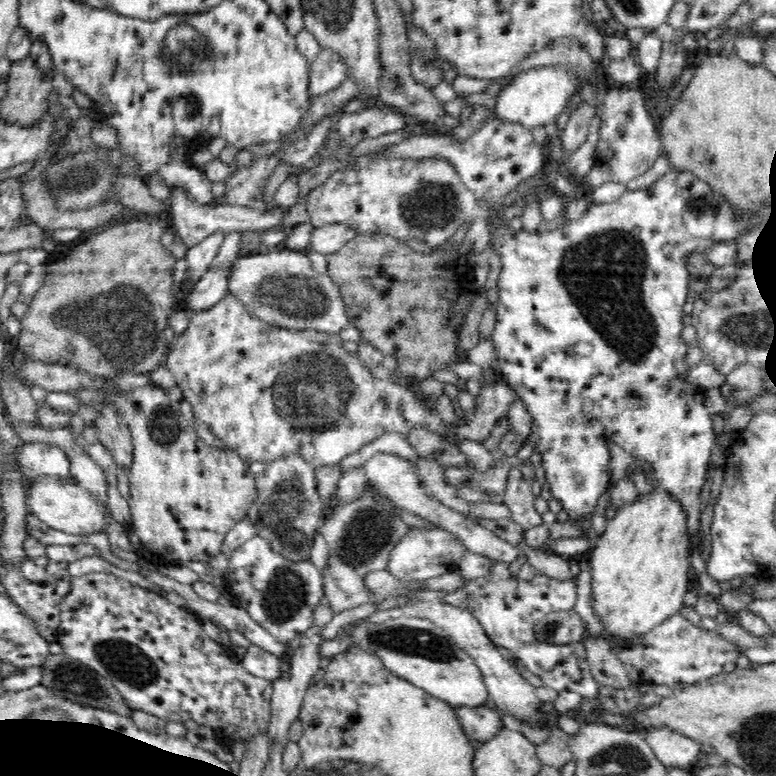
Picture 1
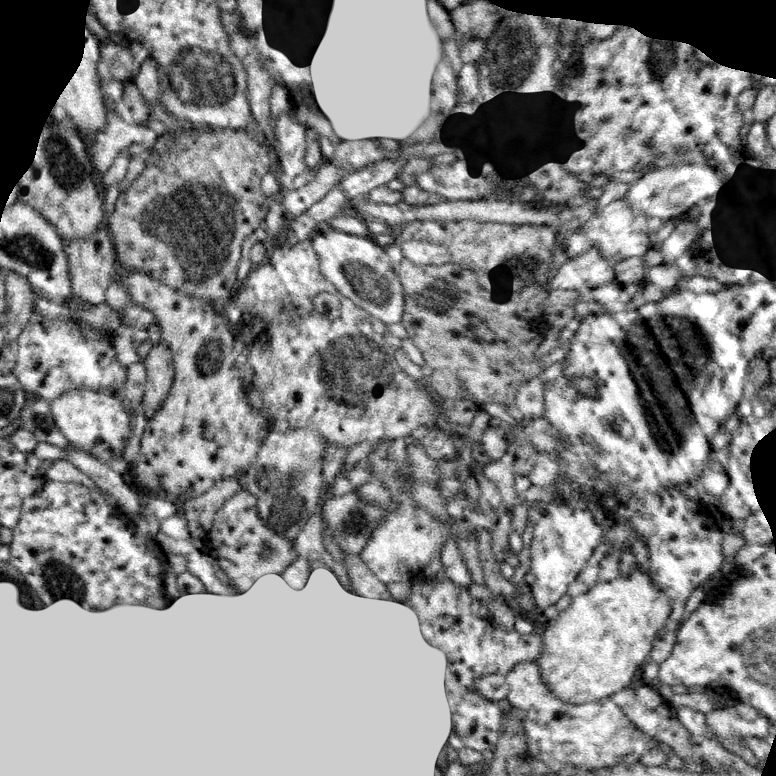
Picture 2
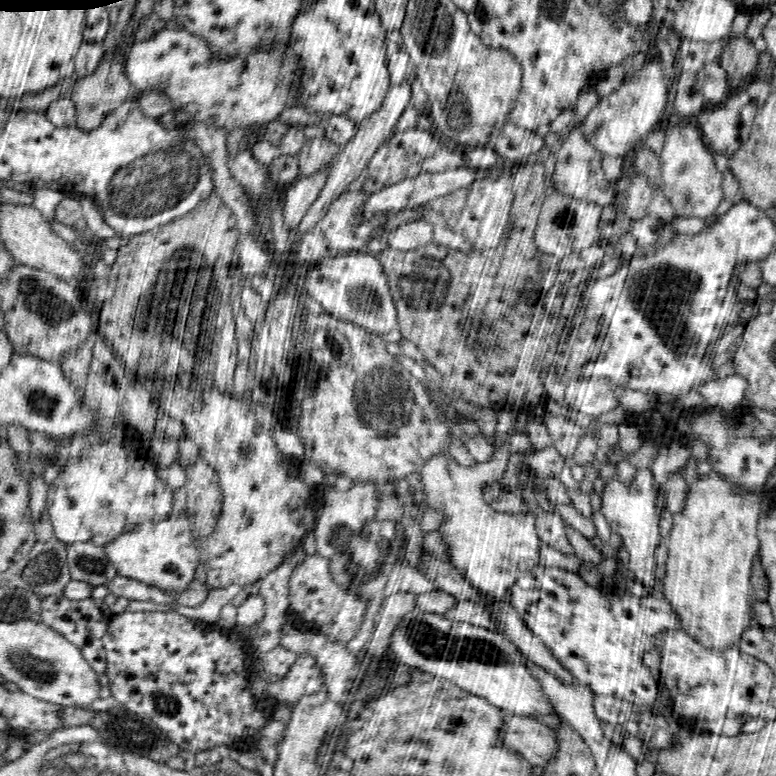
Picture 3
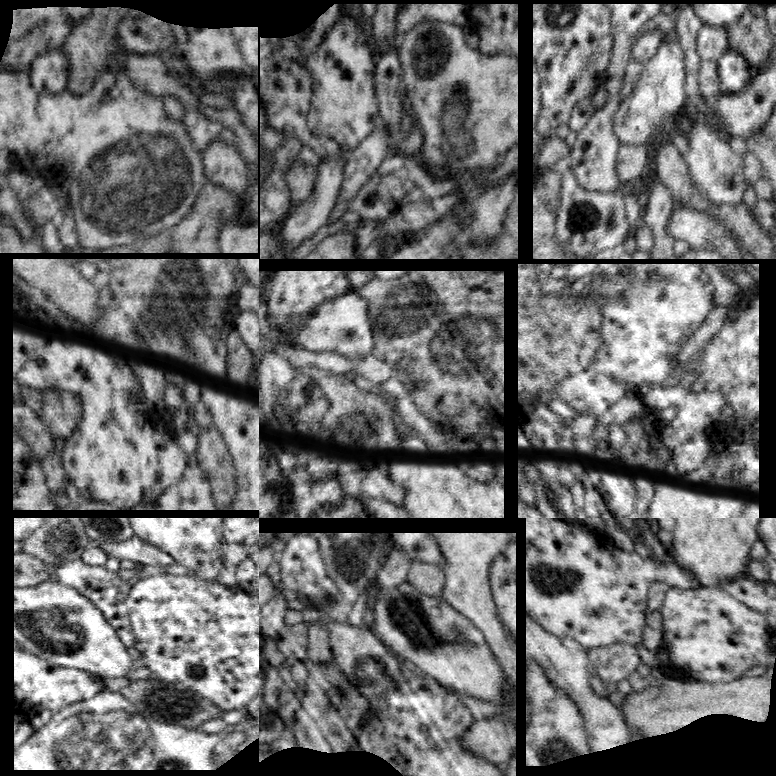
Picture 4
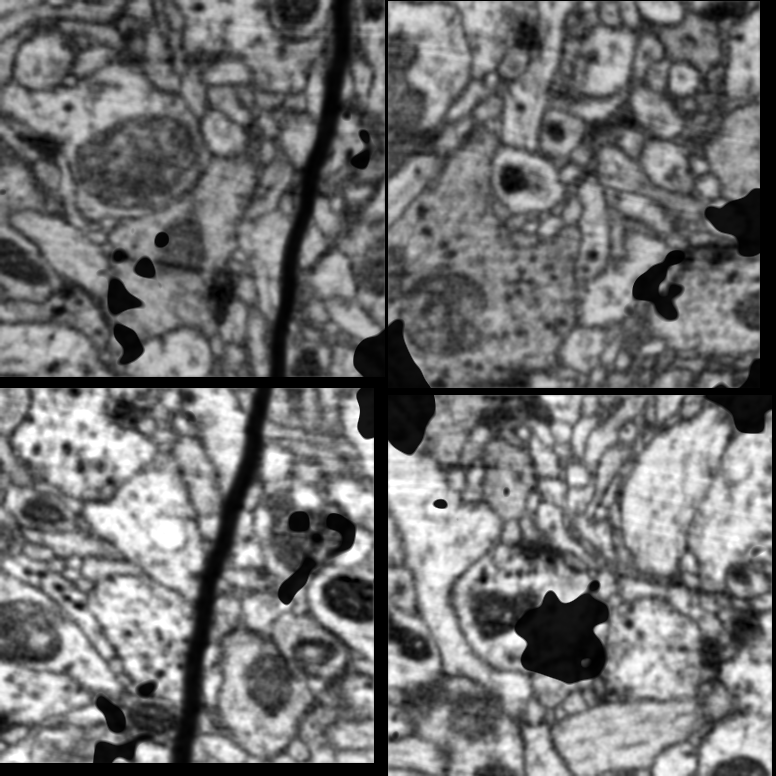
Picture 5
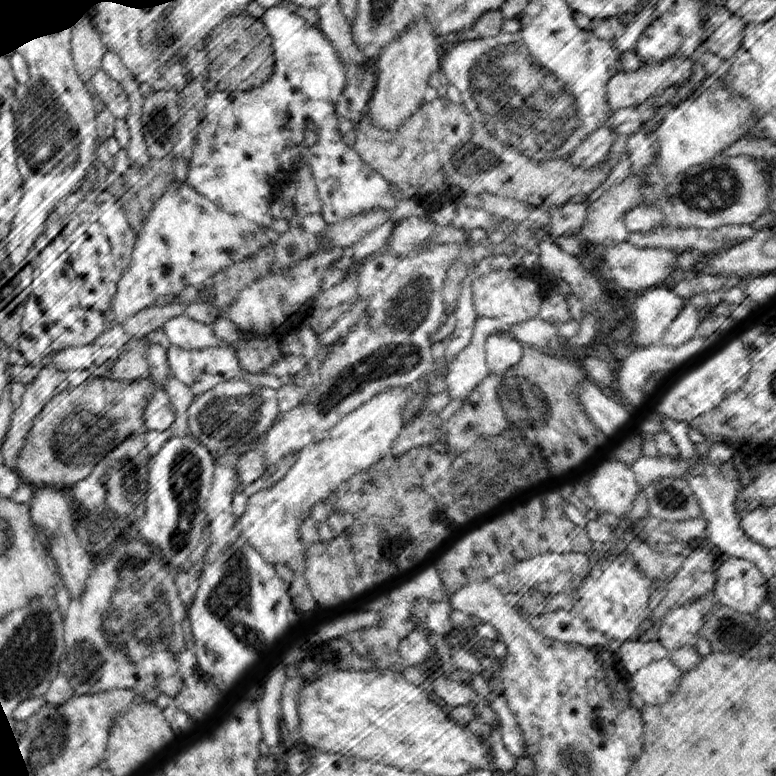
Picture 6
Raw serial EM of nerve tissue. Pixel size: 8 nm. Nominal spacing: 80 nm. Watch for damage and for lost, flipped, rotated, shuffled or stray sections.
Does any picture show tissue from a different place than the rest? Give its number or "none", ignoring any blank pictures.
none

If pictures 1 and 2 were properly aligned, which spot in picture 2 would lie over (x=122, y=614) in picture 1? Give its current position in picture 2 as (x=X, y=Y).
(x=81, y=536)

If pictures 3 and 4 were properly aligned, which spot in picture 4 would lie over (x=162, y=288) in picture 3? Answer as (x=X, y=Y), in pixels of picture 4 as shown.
(x=156, y=318)

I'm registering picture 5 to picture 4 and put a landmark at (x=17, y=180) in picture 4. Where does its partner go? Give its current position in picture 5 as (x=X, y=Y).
(x=16, y=161)

